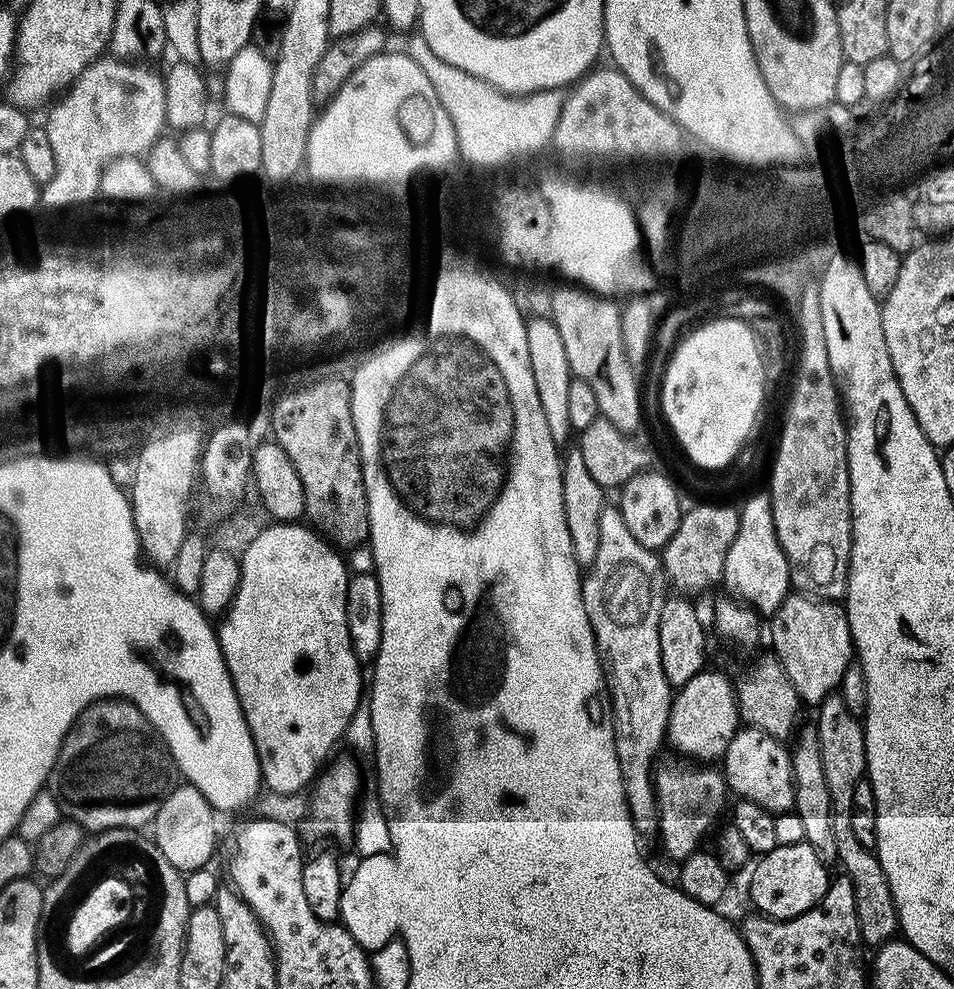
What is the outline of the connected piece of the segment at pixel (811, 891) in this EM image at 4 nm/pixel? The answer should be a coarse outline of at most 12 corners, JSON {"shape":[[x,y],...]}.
{"shape":[[806,843],[755,861],[757,913],[793,920],[824,899],[829,865]]}

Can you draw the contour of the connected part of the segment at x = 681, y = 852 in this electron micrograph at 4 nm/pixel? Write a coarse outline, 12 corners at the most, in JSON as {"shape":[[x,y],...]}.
{"shape":[[676,760],[654,772],[658,837],[673,862],[725,815],[728,781]]}

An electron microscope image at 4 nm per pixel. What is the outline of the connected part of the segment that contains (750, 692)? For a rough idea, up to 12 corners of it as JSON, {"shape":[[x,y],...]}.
{"shape":[[758,657],[735,681],[747,727],[788,742],[802,701],[780,659]]}

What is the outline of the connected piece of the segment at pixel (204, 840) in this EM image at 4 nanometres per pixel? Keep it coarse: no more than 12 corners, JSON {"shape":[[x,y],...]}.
{"shape":[[177,783],[154,820],[158,850],[182,873],[209,867],[216,809]]}

